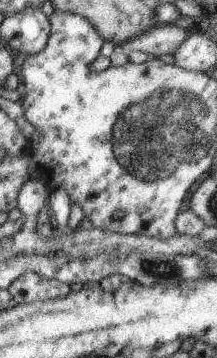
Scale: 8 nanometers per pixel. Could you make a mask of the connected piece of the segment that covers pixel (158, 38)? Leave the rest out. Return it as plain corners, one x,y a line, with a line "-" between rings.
175,24
157,25
143,32
123,45
117,46
118,51
128,55
130,51
142,51
148,55
173,55
173,51
181,45
182,41
188,36
188,32

